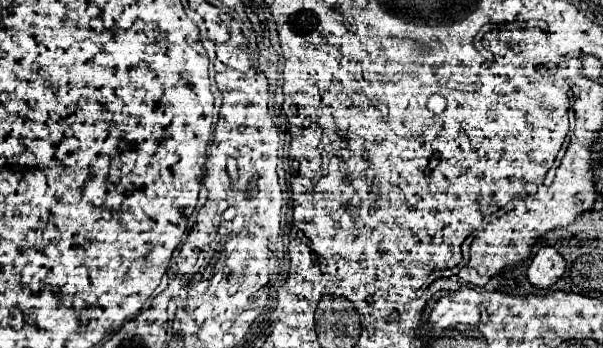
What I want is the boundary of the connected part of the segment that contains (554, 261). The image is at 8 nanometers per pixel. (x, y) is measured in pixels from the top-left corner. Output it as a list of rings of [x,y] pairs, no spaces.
[[[541,246],[527,268],[527,278],[533,286],[549,288],[565,270],[565,258],[553,246]]]

